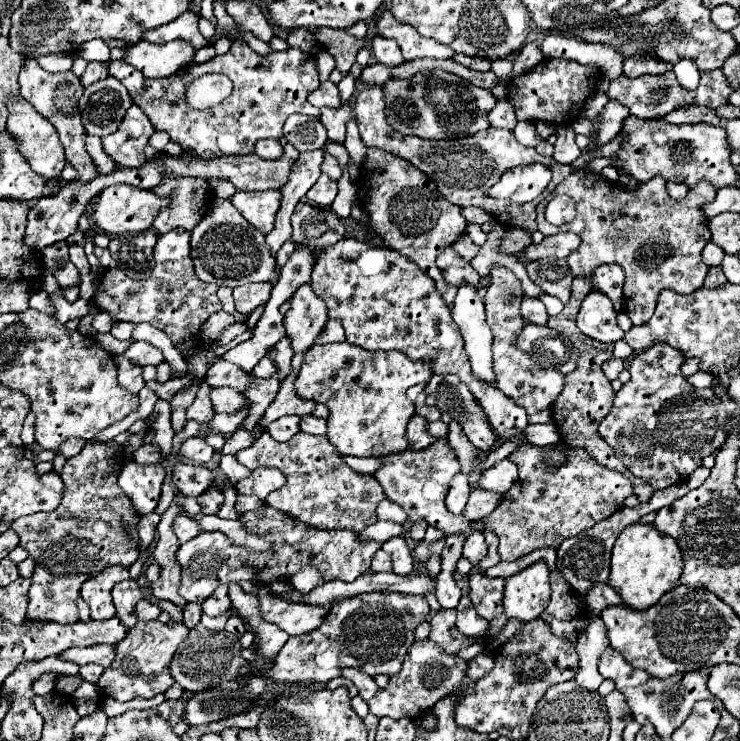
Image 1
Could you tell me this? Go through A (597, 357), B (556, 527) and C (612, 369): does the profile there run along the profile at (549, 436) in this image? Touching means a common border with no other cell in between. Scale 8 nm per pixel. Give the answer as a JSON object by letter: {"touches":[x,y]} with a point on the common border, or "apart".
{"A":{"touches":[558,432]},"B":{"touches":[535,445]},"C":"apart"}

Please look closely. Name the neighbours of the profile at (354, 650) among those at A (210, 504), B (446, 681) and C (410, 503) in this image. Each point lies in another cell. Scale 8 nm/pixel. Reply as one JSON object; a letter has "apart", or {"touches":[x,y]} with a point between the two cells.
{"A":"apart","B":{"touches":[404,660]},"C":"apart"}

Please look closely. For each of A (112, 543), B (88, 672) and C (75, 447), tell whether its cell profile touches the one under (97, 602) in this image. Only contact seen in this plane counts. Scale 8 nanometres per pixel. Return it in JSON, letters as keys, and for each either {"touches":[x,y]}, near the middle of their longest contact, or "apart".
{"A":{"touches":[101,572]},"B":"apart","C":"apart"}

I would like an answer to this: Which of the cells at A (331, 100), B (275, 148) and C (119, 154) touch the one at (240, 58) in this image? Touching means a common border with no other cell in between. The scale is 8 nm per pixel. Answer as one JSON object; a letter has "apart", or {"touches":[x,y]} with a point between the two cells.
{"A":{"touches":[310,94]},"B":{"touches":[263,138]},"C":{"touches":[146,115]}}

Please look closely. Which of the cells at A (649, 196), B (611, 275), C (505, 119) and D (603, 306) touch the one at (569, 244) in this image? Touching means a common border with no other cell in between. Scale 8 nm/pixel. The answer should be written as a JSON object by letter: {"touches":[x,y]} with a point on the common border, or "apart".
{"A":{"touches":[569,231]},"B":"apart","C":"apart","D":"apart"}

